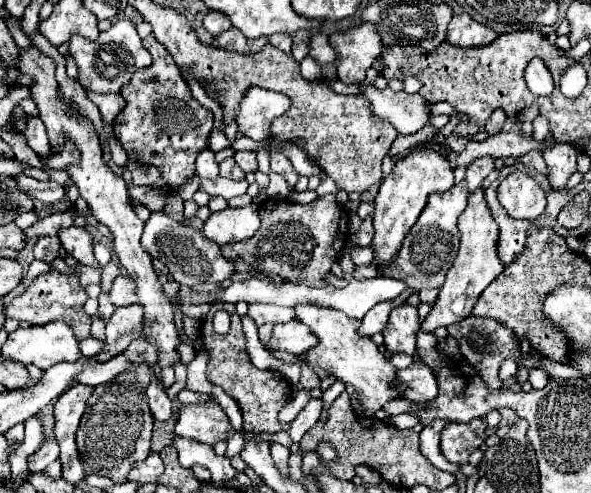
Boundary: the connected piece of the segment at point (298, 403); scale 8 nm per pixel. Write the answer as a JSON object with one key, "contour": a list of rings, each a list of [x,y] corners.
{"contour":[[[302,390],[294,393],[294,396],[288,401],[288,404],[286,404],[278,414],[280,423],[282,423],[282,425],[291,423],[310,399],[310,391]]]}

